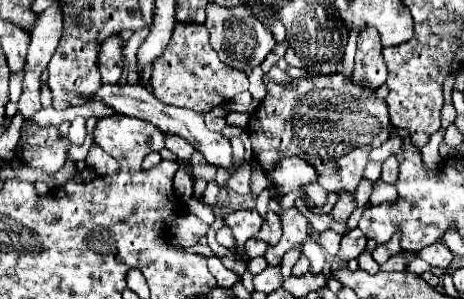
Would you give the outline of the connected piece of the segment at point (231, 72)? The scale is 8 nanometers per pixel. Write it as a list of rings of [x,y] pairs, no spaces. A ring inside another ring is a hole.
[[[178,22],[170,44],[154,64],[150,78],[154,96],[172,106],[184,106],[196,112],[208,112],[216,106],[228,104],[236,94],[248,90],[248,76],[236,68],[228,68],[216,56],[208,42],[208,30],[204,24]]]

